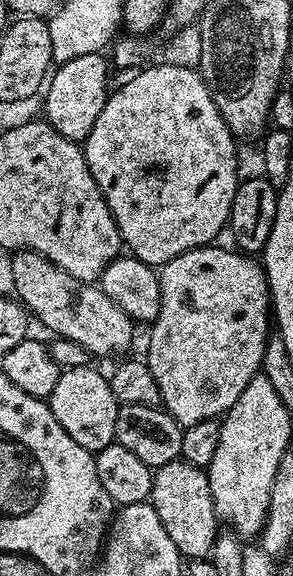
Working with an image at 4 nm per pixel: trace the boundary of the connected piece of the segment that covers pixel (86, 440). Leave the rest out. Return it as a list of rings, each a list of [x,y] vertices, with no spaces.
[[[95,366],[62,369],[57,378],[57,386],[53,386],[49,403],[57,422],[61,422],[65,434],[69,434],[77,446],[85,446],[85,450],[94,454],[115,443],[120,403],[113,394],[110,379],[106,375],[102,376]]]

